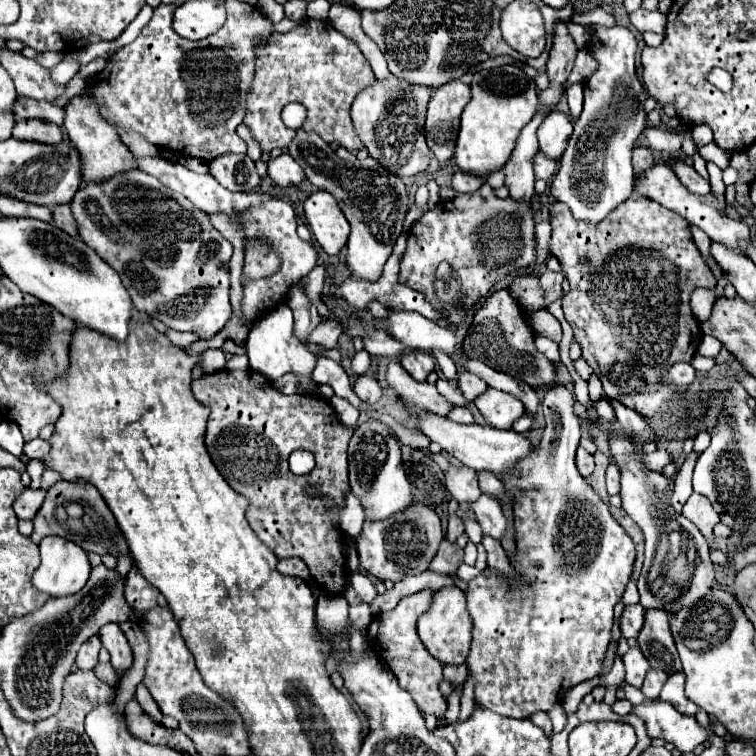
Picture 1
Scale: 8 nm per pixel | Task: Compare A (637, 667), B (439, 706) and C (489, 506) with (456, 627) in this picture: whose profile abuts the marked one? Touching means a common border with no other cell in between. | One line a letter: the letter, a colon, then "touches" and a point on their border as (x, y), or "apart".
A: apart
B: touches (418, 636)
C: apart

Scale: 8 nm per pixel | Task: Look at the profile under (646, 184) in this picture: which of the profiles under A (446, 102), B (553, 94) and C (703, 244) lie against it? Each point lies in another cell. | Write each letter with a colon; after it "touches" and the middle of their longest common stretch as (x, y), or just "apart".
A: apart
B: apart
C: touches (702, 230)

